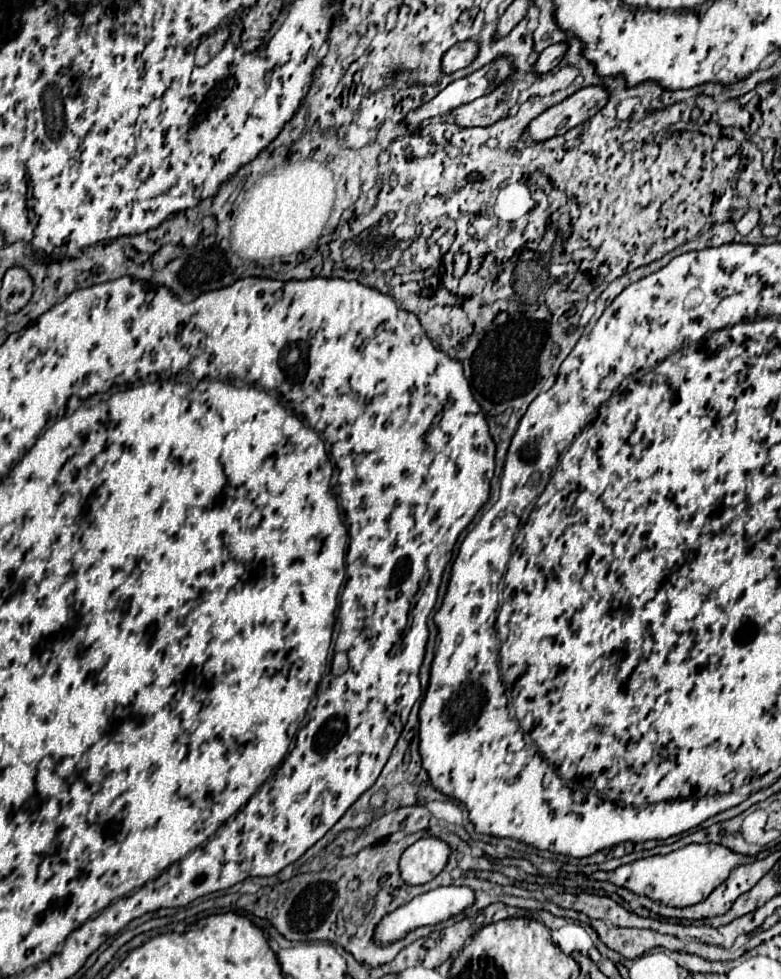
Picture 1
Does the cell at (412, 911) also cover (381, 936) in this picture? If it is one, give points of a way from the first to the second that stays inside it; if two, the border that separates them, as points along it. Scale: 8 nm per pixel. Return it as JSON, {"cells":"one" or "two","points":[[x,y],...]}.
{"cells":"one","points":[[396,923]]}

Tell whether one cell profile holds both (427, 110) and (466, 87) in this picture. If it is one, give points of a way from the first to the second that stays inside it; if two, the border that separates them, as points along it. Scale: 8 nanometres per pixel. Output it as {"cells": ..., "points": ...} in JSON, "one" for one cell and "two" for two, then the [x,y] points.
{"cells":"one","points":[[446,99]]}

